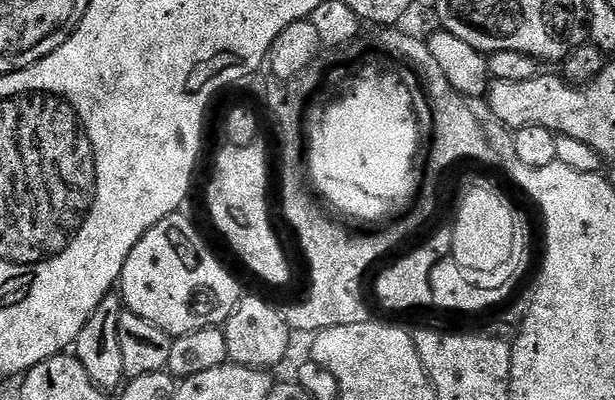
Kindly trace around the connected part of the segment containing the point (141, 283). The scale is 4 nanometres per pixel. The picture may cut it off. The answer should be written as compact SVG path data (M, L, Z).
M182 214L164 217L164 221L152 225L152 229L148 229L148 233L144 233L140 241L136 241L136 249L132 249L132 253L128 253L128 261L124 261L120 280L120 294L125 310L136 313L136 317L144 317L144 321L164 329L164 333L172 337L196 333L196 329L222 327L228 317L232 317L240 298L233 273L210 252L209 245L194 228L193 221Z

